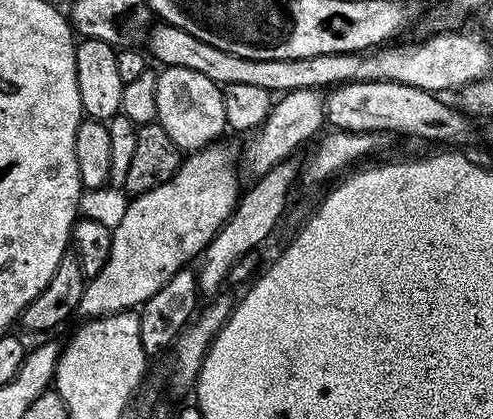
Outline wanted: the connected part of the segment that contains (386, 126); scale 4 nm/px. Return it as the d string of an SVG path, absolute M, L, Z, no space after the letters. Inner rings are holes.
M353 80L348 84L341 84L332 87L330 91L326 93L325 103L327 105L327 115L325 120L332 129L341 132L386 132L388 134L394 134L396 137L398 137L397 135L416 136L416 138L419 140L432 140L433 143L439 144L435 146L463 146L459 144L469 143L470 140L474 138L474 136L477 136L477 128L475 132L476 121L472 119L470 115L467 115L465 112L461 111L458 107L452 106L452 108L450 108L450 106L447 105L443 100L446 99L440 98L438 95L436 95L436 93L426 92L417 86L405 86L401 82L357 82L356 80Z

